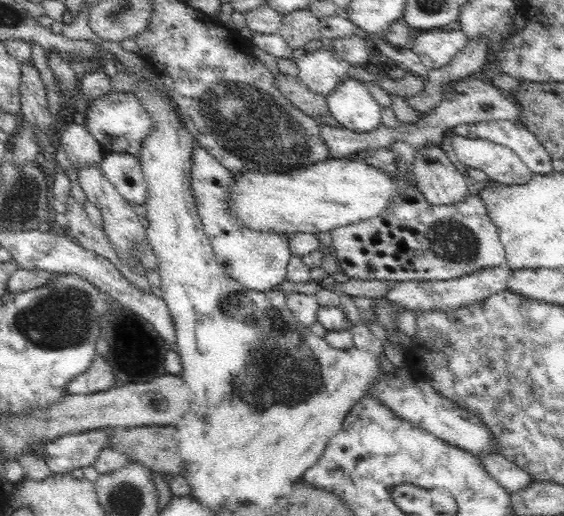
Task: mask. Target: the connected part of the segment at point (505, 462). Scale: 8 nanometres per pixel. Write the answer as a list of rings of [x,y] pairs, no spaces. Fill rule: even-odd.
[[[481,452],[477,455],[486,472],[493,476],[509,493],[515,493],[530,486],[532,477],[518,465],[501,454]]]

